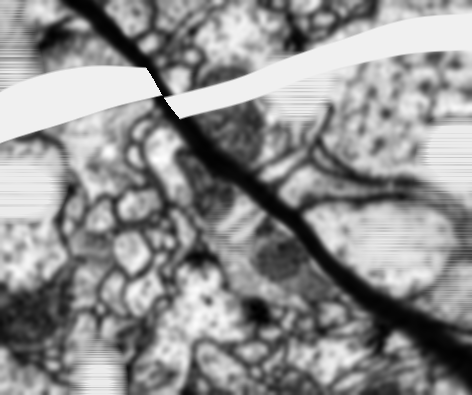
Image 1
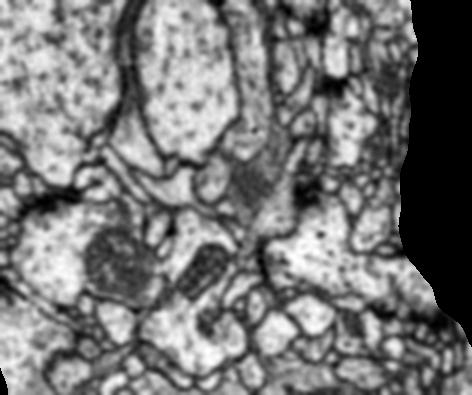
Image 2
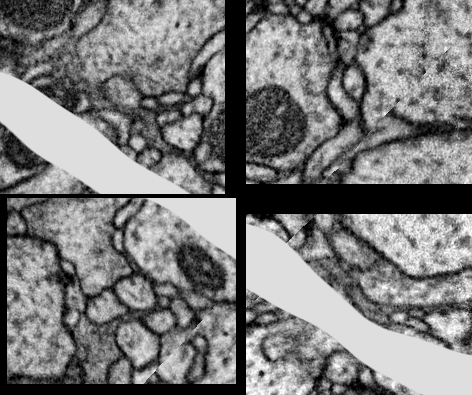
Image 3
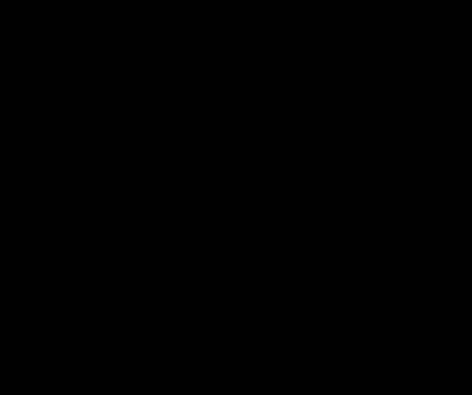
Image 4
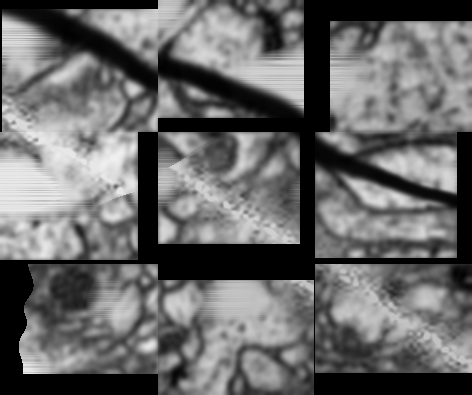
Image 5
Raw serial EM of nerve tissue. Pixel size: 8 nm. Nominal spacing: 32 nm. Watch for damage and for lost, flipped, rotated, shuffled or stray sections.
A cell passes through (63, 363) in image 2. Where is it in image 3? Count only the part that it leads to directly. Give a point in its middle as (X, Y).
(121, 92)

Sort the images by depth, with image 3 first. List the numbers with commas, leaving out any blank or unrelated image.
3, 5, 2, 1

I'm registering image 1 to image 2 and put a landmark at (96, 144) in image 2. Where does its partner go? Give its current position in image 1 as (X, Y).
(312, 148)

